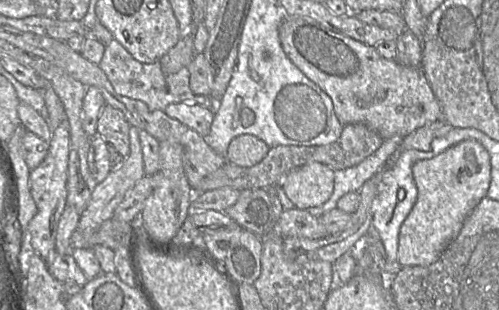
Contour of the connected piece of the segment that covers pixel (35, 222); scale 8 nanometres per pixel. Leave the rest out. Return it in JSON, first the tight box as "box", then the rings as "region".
{"box":[28,119,69,261],"region":[[[67,119],[54,128],[49,140],[49,149],[45,159],[35,168],[30,170],[29,187],[33,201],[36,205],[36,214],[28,223],[30,247],[44,261],[56,251],[56,234],[60,217],[66,207],[67,199],[67,170],[69,156],[69,129]]]}

